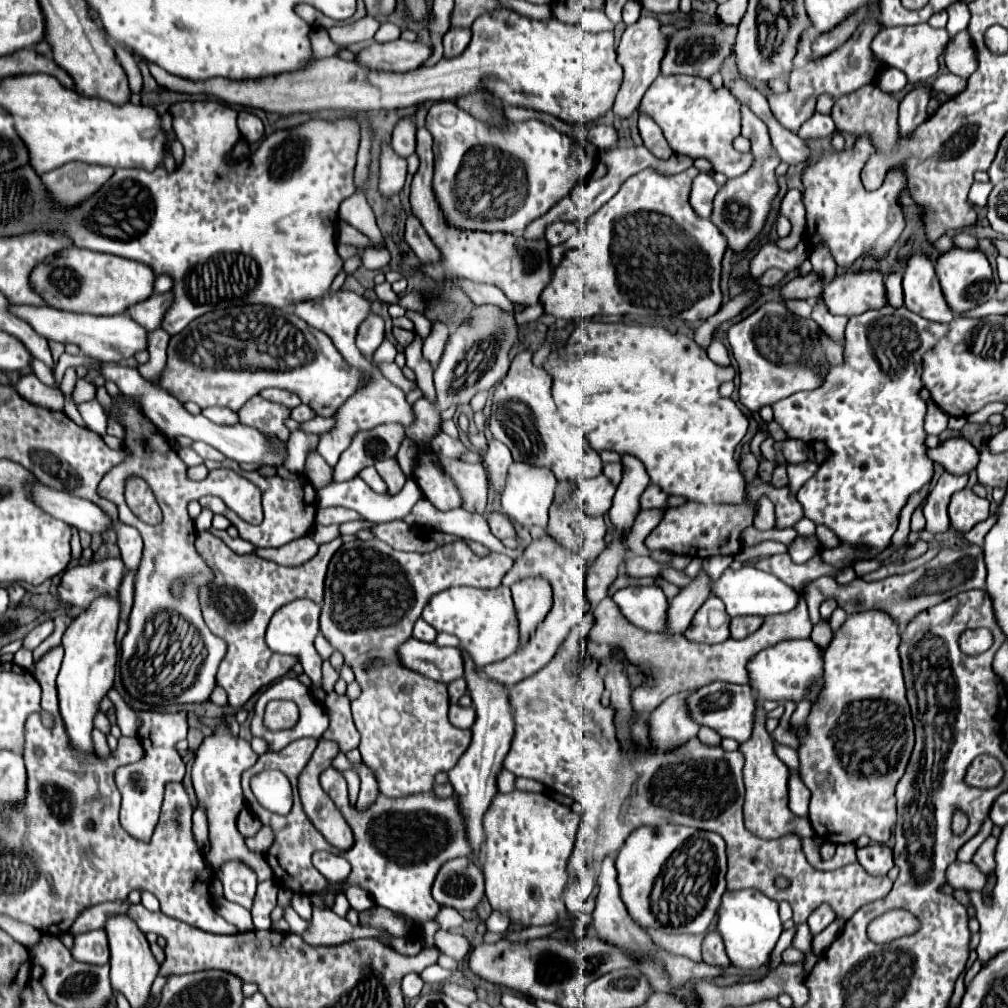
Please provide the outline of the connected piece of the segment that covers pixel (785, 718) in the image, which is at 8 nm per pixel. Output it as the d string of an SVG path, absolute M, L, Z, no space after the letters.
M786 703L786 711L784 711L784 715L780 717L780 725L778 725L776 731L772 733L772 739L774 739L776 743L788 745L788 747L792 747L792 749L798 749L800 741L798 741L796 735L790 733L790 723L788 723L788 721L790 721L790 715L794 713L794 709L796 709L794 703Z

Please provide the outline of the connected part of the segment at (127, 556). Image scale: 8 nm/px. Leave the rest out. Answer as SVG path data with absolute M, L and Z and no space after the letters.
M124 523L118 525L116 533L118 533L118 547L122 551L122 561L124 561L124 565L126 565L128 571L136 573L138 567L140 567L142 549L144 549L142 537L140 537L138 529L134 529L130 525L124 525Z

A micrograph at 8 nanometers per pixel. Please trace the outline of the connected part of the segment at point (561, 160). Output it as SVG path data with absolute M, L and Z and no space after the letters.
M438 101L428 111L426 127L432 133L436 145L434 193L448 221L460 229L506 231L520 235L530 221L542 217L562 197L570 195L574 185L578 185L578 141L572 135L560 133L552 125L542 123L540 119L506 123L506 127L486 125L464 109L458 109L454 101Z

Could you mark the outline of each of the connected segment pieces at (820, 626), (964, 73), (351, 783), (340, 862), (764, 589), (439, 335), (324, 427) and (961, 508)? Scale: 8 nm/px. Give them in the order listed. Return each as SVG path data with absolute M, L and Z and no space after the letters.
M820 619L820 623L816 623L816 625L814 625L810 639L812 639L816 645L820 645L820 647L822 647L822 651L824 651L824 649L828 647L828 643L832 641L832 635L834 635L834 631L832 631L830 623L828 623L826 619Z
M966 29L948 41L948 45L944 49L944 61L946 61L948 71L958 77L968 79L974 73L978 59L976 59L974 43L970 41L970 35Z
M346 771L344 777L346 777L346 781L348 781L349 801L352 805L356 805L358 787L360 787L360 777L358 777L356 773L352 773L352 771Z
M320 851L313 854L312 863L328 879L328 885L338 885L350 875L350 863L340 855Z
M746 565L738 571L734 569L726 569L726 573L712 583L712 593L718 595L724 605L726 605L726 613L730 617L736 615L776 615L776 613L788 613L790 609L796 609L798 601L800 601L800 593L796 589L790 589L790 585L784 585L782 581L778 581L778 577L756 569L754 565Z
M434 323L432 325L432 333L430 337L424 341L424 347L422 347L422 353L424 353L424 359L430 363L430 365L436 365L442 357L442 351L444 351L444 343L450 335L450 329L442 323Z
M314 417L312 421L302 423L302 431L309 433L324 433L334 427L334 417Z
M970 487L954 493L948 505L950 523L956 531L970 531L976 523L984 521L990 515L990 503L984 497L972 493Z

